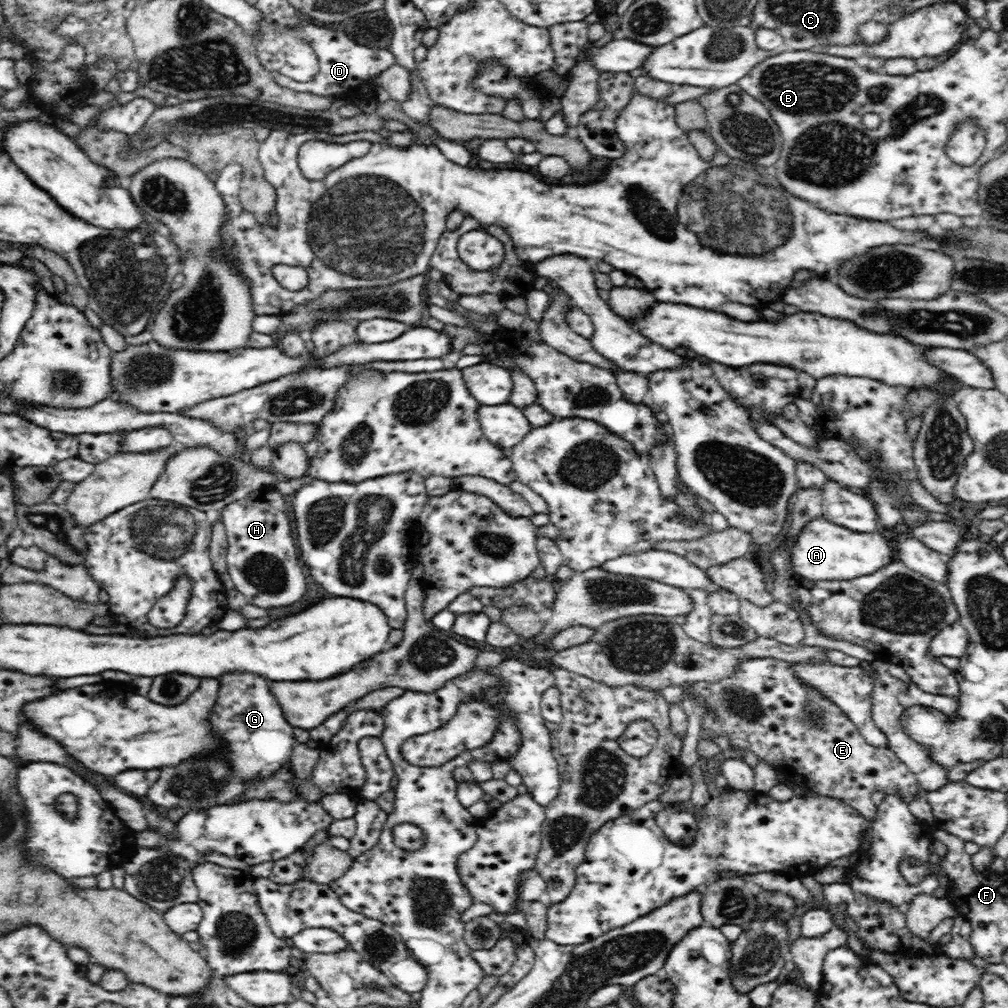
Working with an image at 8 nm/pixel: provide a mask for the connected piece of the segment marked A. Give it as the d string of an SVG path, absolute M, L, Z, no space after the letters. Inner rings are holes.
M823 516L811 520L801 533L792 548L793 569L811 581L852 580L883 569L897 559L894 548L882 534L858 534L824 520Z

